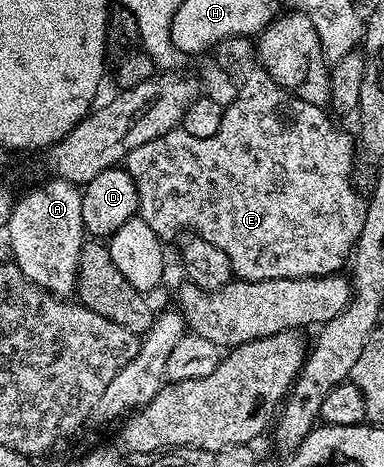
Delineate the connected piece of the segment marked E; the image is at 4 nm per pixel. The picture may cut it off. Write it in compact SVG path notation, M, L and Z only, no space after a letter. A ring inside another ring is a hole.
M243 36L241 38L227 38L225 42L221 43L220 51L231 62L232 65L238 69L236 73L236 93L234 101L229 106L225 107L222 112L222 120L220 122L220 128L216 132L216 136L208 136L207 138L197 138L196 136L188 136L188 132L184 132L182 129L176 129L172 132L168 132L164 136L156 136L156 140L148 140L148 144L140 144L140 148L132 148L132 152L124 160L124 167L128 173L131 174L133 180L135 180L136 189L139 192L139 206L138 214L146 223L148 228L152 228L152 232L156 232L159 238L163 240L169 240L177 230L182 230L187 226L187 231L193 232L197 237L208 240L208 244L216 244L216 248L220 248L220 252L224 252L224 256L228 256L230 261L230 269L241 281L244 282L264 282L267 278L323 278L326 274L339 273L343 268L342 265L347 265L348 259L353 255L355 246L358 245L358 237L360 232L364 228L364 216L366 215L366 203L367 199L362 196L361 192L354 187L354 142L350 139L350 134L346 130L338 130L338 126L329 118L325 113L327 112L323 107L316 104L308 104L304 100L300 100L294 94L289 94L286 89L272 78L262 63L256 60L256 46L249 37Z

